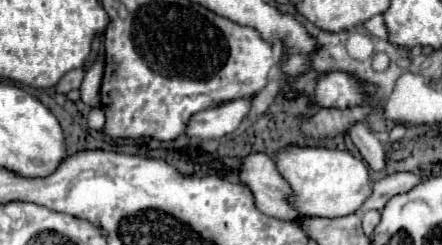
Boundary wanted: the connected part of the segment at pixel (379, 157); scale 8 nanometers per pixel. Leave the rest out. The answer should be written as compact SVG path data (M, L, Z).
M356 124L350 130L350 138L356 144L356 148L360 150L362 158L368 162L368 166L376 172L382 172L386 168L386 154L382 150L380 140L362 124Z

